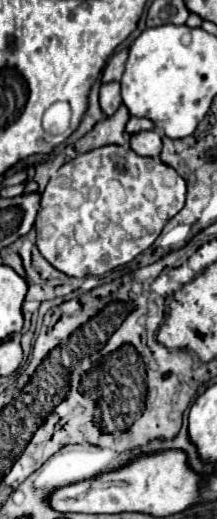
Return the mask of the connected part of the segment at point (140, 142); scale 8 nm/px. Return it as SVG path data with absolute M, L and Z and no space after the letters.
M140 131L130 137L130 149L142 157L158 157L162 151L162 137L158 131Z

